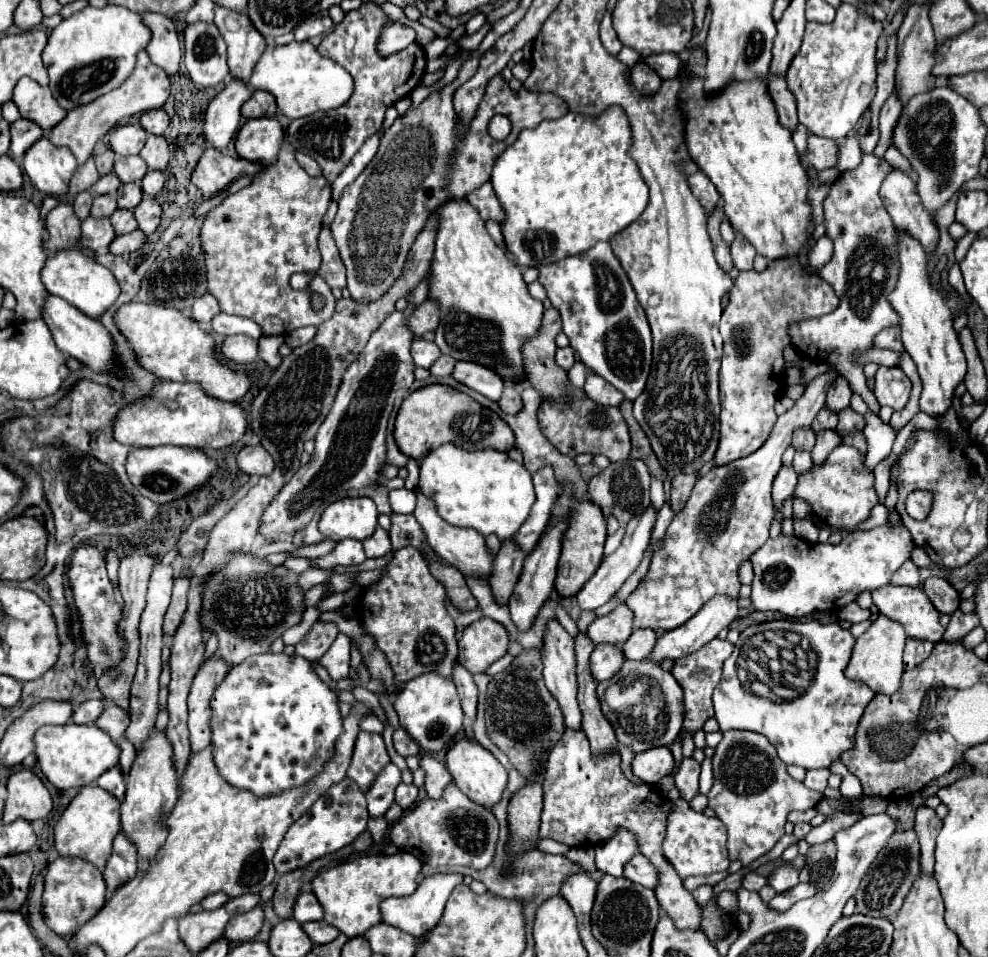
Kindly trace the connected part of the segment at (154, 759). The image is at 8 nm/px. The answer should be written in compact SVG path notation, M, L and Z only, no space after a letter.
M152 729L148 741L144 743L144 751L136 757L134 767L128 775L126 799L122 801L120 807L122 831L138 851L138 871L148 871L148 865L162 849L168 837L166 817L174 809L176 801L178 801L178 793L176 793L176 773L172 769L172 749L164 733Z

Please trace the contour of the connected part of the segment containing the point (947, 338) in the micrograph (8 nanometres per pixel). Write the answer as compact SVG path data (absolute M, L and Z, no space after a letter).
M898 231L898 259L900 259L900 277L896 289L888 295L888 301L902 317L902 343L906 353L914 359L920 379L922 379L922 395L920 395L920 411L938 419L944 417L952 407L954 391L964 381L966 375L966 357L962 353L958 335L952 329L952 317L958 309L964 307L964 301L958 295L950 295L944 299L936 289L932 289L926 277L926 265L930 257L924 253L920 243L906 233Z

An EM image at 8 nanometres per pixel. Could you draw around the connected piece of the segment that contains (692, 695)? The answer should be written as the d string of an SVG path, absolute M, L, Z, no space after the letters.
M712 639L710 643L706 643L702 649L698 649L692 655L686 655L682 659L674 661L672 667L672 675L676 677L676 681L680 683L680 687L684 689L684 733L696 735L696 731L702 729L702 725L714 717L714 709L712 709L712 691L718 685L720 677L722 677L722 663L726 661L726 657L734 651L734 645L730 641L722 641L722 639Z

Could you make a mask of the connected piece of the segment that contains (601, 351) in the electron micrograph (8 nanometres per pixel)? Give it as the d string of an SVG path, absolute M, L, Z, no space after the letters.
M600 243L588 253L546 265L540 269L538 279L550 303L560 311L564 333L570 339L570 347L578 351L580 361L622 391L626 399L634 401L646 389L652 365L652 335L646 313L626 273L620 269L620 261L612 257L610 245Z

